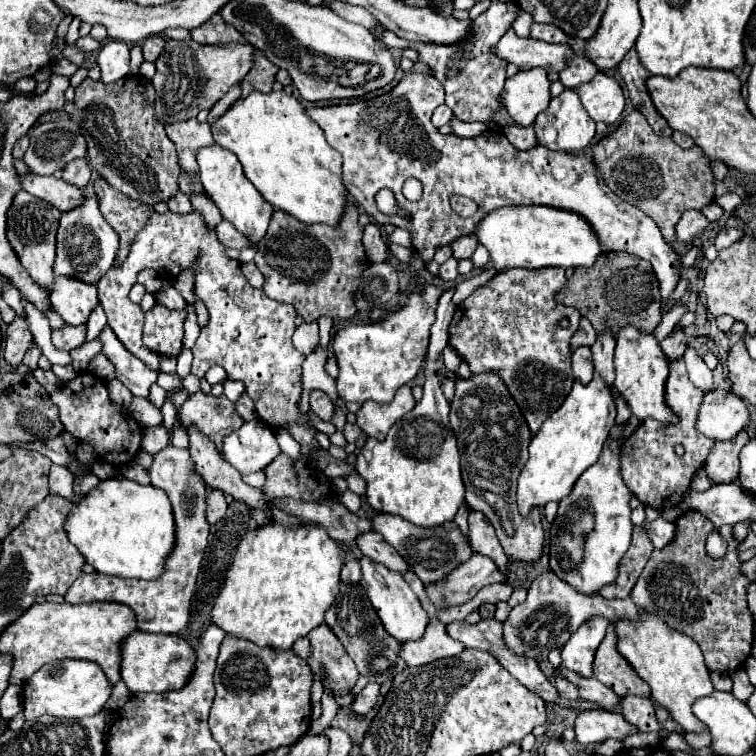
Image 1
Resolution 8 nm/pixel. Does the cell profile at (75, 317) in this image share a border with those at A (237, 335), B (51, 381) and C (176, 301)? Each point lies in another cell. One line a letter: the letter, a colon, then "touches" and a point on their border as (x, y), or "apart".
A: touches (97, 295)
B: apart
C: apart

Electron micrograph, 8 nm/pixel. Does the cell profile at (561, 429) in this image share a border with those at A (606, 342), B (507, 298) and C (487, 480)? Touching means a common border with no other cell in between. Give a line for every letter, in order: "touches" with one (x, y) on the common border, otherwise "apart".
A: touches (602, 380)
B: touches (555, 409)
C: touches (517, 483)

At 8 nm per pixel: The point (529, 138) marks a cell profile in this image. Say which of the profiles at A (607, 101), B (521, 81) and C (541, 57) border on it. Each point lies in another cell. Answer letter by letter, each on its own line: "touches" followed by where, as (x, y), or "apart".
A: apart
B: touches (523, 125)
C: apart

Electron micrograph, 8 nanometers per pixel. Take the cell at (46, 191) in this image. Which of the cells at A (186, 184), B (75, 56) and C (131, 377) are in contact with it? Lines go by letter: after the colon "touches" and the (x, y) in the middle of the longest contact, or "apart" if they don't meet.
A: apart
B: apart
C: apart

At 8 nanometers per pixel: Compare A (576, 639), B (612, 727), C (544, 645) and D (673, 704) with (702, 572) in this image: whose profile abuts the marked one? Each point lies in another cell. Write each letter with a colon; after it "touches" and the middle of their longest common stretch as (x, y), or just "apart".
A: apart
B: apart
C: touches (634, 602)
D: touches (679, 632)

